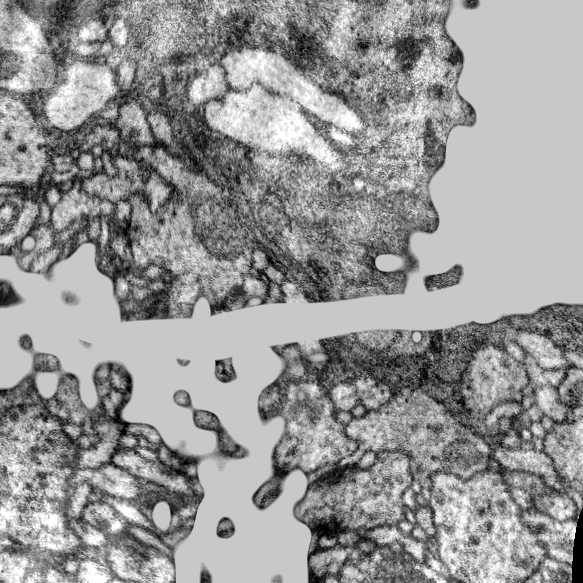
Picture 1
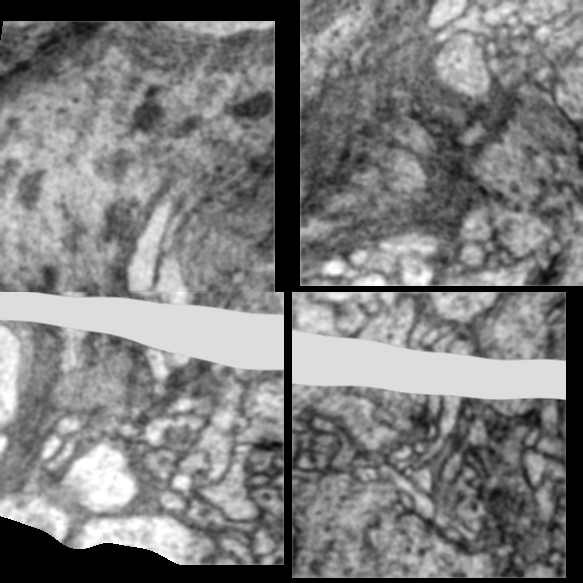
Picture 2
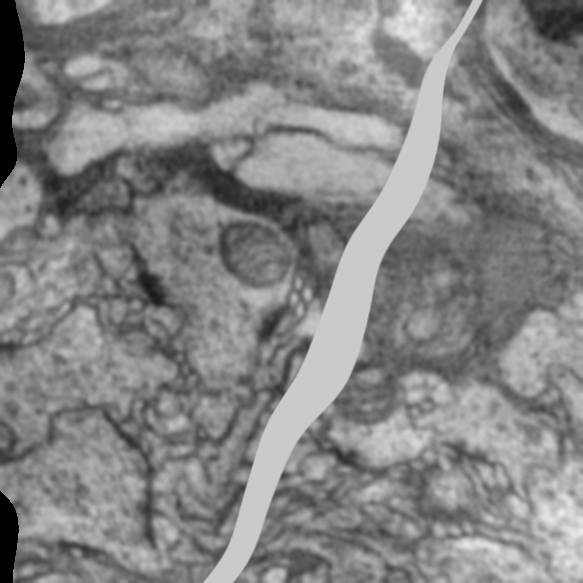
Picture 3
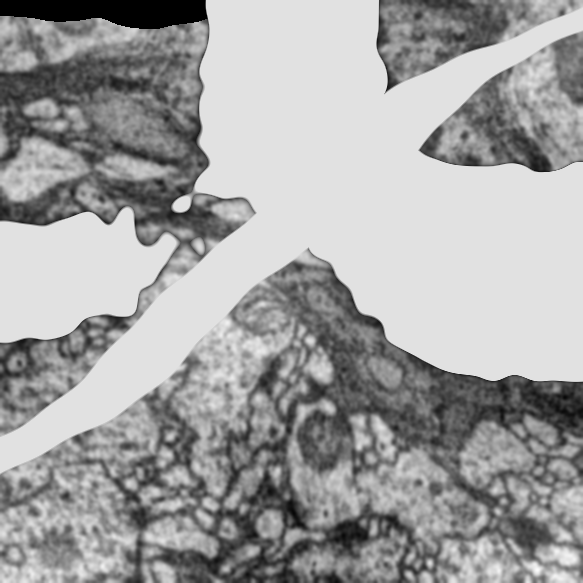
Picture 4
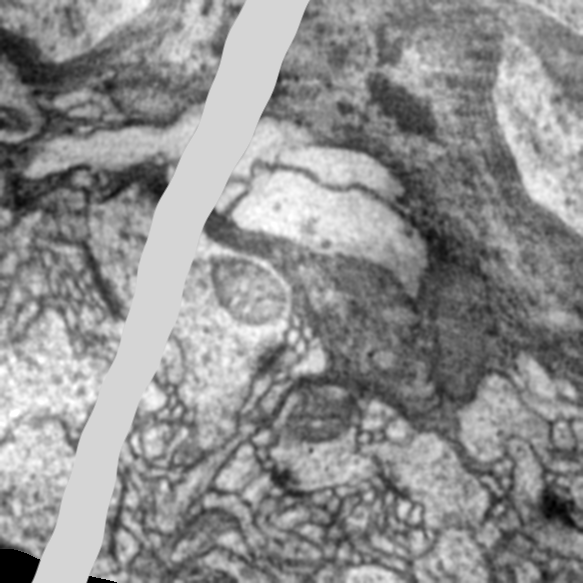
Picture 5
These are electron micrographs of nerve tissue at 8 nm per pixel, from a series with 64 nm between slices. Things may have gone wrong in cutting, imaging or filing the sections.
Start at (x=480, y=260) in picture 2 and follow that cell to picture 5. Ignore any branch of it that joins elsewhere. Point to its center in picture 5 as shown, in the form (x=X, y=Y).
(x=377, y=414)

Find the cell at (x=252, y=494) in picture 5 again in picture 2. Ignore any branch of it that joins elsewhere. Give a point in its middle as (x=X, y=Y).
(x=453, y=405)

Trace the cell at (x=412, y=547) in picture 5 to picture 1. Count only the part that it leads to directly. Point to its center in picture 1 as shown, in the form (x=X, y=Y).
(x=423, y=515)

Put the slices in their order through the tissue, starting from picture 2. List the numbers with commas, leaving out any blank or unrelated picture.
2, 1, 4, 3, 5

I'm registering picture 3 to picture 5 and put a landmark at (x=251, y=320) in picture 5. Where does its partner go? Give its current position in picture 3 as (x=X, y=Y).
(x=256, y=284)

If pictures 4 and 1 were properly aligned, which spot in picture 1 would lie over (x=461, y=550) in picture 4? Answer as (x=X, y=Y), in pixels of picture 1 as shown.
(x=457, y=492)

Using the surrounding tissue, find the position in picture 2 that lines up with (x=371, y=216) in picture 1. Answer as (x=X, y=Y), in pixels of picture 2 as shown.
(x=318, y=143)

